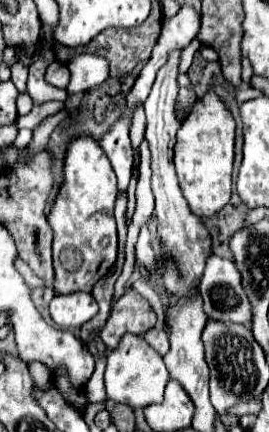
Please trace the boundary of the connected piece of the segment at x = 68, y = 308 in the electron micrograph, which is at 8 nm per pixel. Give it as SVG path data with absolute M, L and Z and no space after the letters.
M91 293L55 295L51 305L51 319L61 329L79 329L97 315L97 301Z

